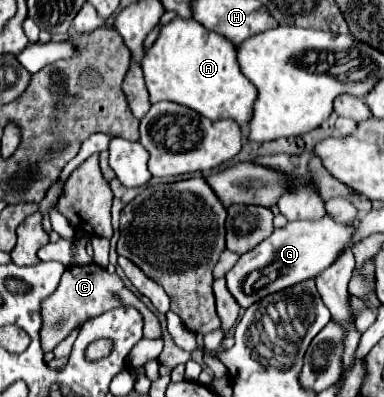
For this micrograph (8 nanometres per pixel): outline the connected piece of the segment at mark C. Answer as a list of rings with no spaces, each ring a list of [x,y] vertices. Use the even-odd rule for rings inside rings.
[[[96,263],[68,267],[66,273],[62,275],[62,279],[60,279],[58,289],[50,297],[46,297],[42,301],[42,305],[48,305],[44,309],[44,325],[40,329],[40,345],[42,345],[44,353],[54,351],[54,347],[58,343],[62,343],[84,321],[88,321],[88,319],[92,319],[92,317],[108,311],[108,309],[120,307],[120,305],[132,305],[132,307],[136,307],[142,313],[142,317],[144,317],[144,337],[148,337],[148,339],[162,339],[158,317],[122,283],[122,279],[116,273],[108,273],[104,267],[100,267]],[[52,305],[56,305],[56,309],[52,309]],[[58,305],[72,305],[72,309],[64,311],[64,317],[62,317],[60,325],[58,325],[58,321],[60,321],[58,313],[62,313],[62,311],[58,311]]]

